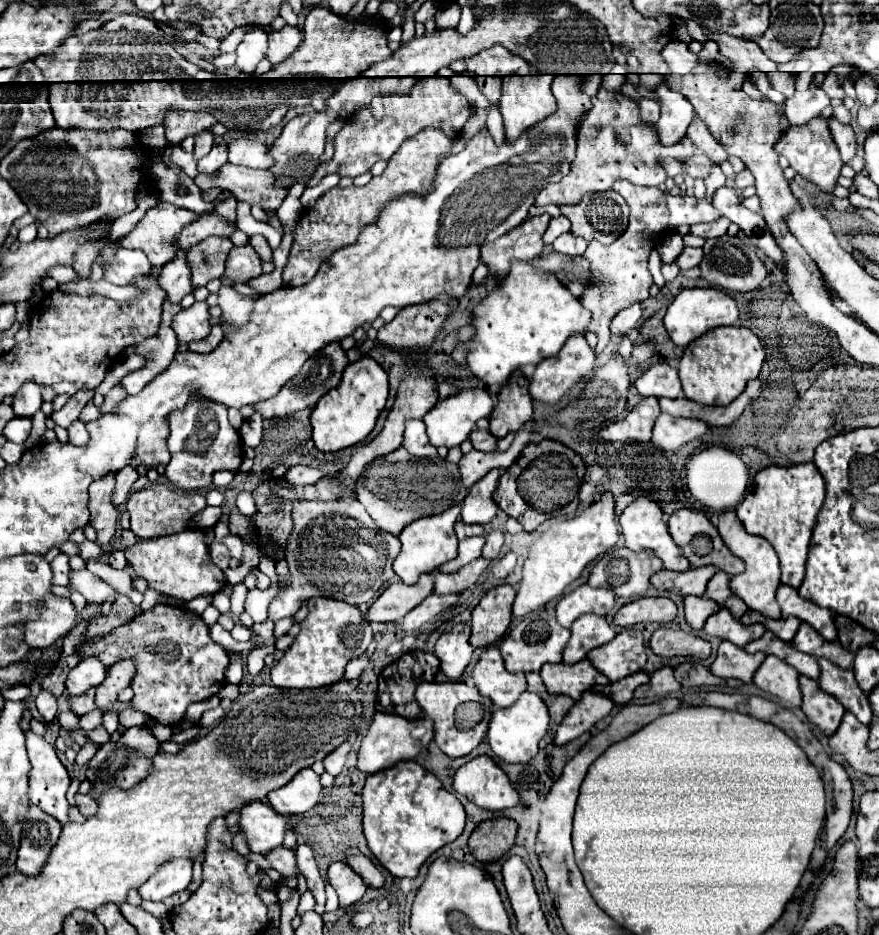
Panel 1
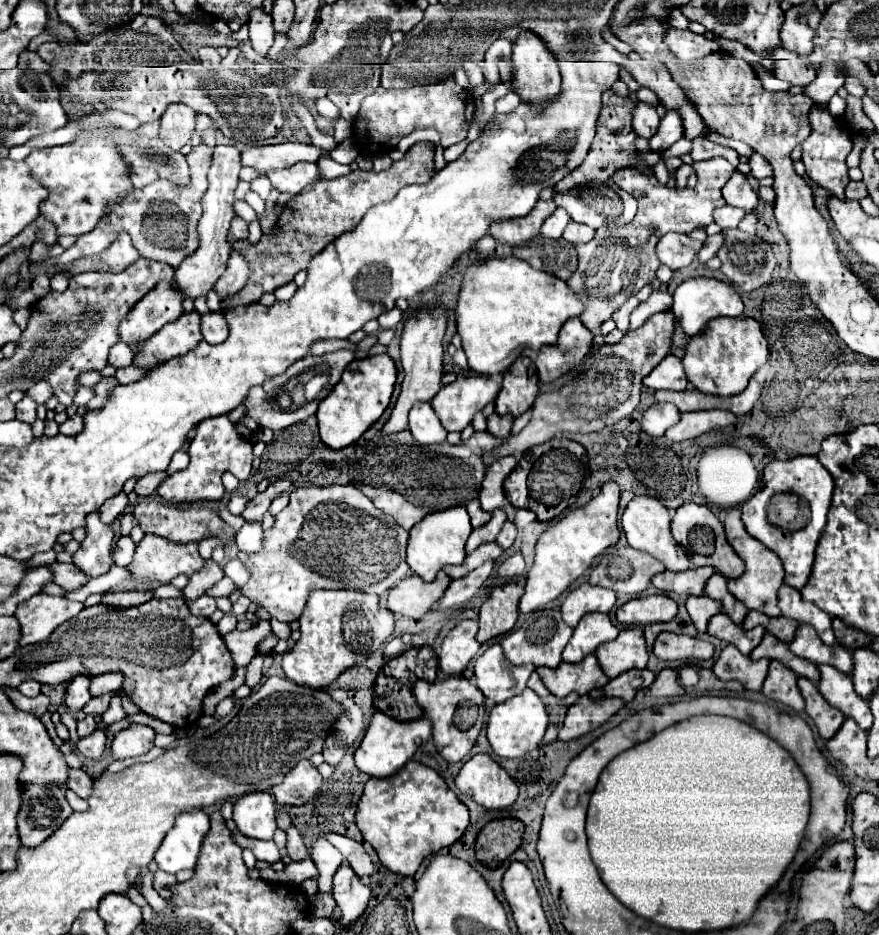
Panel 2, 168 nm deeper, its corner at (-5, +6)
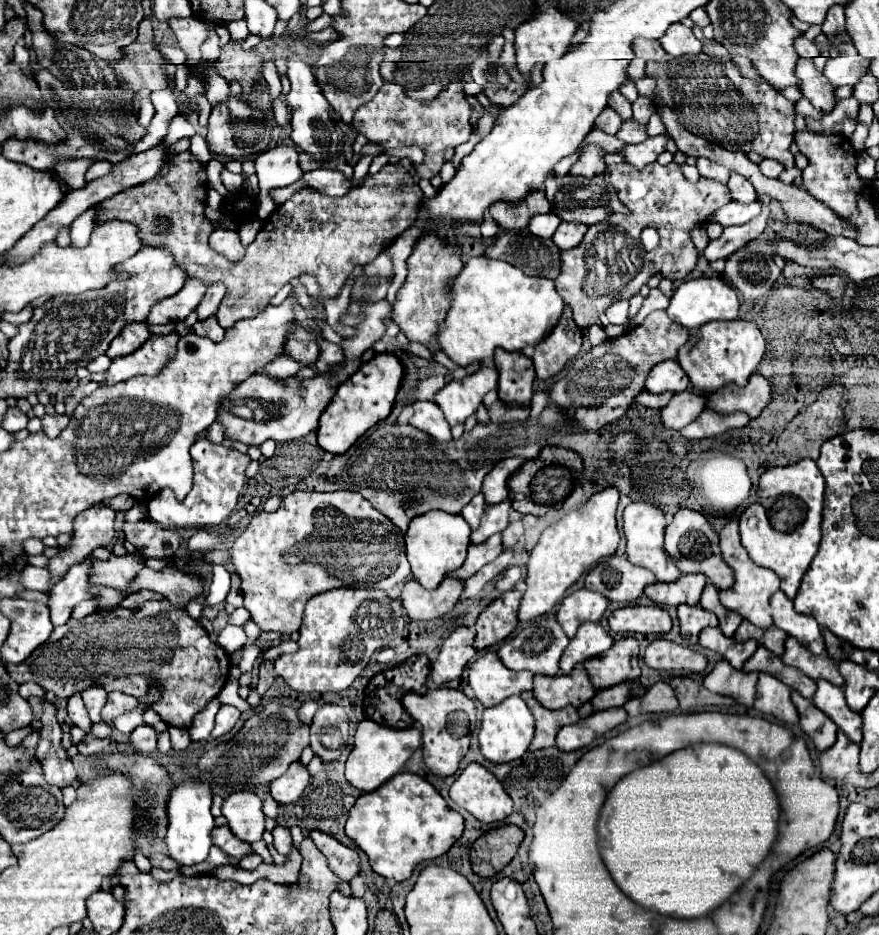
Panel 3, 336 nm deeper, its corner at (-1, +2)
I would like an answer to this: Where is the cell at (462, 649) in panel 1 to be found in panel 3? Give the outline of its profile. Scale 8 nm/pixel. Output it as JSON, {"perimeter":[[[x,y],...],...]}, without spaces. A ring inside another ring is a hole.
{"perimeter":[[[456,628],[442,644],[438,658],[432,666],[432,680],[442,686],[462,674],[466,664],[476,656],[476,650],[472,646],[474,632],[470,628]]]}

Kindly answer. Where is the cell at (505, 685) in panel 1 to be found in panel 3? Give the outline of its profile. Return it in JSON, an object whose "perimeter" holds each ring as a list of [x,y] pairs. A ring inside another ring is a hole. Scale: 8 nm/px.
{"perimeter":[[[486,652],[470,666],[470,686],[476,698],[486,706],[496,706],[508,696],[532,690],[532,672],[508,670],[496,652]]]}

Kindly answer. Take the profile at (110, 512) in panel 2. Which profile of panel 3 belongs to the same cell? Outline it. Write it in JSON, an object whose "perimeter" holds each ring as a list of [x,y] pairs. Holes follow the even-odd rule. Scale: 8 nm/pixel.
{"perimeter":[[[96,504],[76,518],[72,544],[66,548],[62,556],[52,558],[48,564],[48,570],[52,572],[56,582],[72,564],[78,564],[84,560],[84,556],[90,556],[94,548],[108,546],[114,540],[114,516],[116,512],[110,506]]]}

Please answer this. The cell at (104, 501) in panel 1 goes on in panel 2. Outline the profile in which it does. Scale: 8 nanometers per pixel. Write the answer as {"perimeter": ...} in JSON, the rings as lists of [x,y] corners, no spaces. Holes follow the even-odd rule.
{"perimeter":[[[98,512],[90,514],[86,524],[86,538],[80,542],[78,552],[72,556],[72,564],[86,574],[86,578],[98,578],[110,570],[112,562],[112,528],[104,526]]]}

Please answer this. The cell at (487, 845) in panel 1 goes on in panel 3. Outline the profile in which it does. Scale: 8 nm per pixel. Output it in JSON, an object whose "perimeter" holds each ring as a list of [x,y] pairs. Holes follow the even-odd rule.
{"perimeter":[[[500,826],[488,830],[472,844],[472,870],[482,878],[496,876],[518,852],[524,832],[518,826]]]}

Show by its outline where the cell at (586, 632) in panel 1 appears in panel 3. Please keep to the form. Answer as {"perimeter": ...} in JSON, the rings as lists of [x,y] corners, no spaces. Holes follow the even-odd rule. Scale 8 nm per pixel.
{"perimeter":[[[584,622],[560,658],[560,672],[570,674],[576,664],[602,654],[612,644],[612,636],[598,622]]]}

